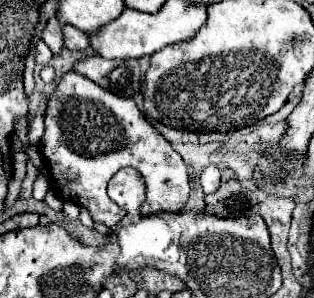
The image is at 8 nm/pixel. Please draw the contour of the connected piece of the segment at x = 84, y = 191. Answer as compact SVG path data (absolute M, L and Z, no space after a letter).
M66 73L60 81L60 85L56 87L56 91L52 93L52 99L48 101L48 109L46 109L46 117L44 117L44 137L42 137L42 157L50 169L50 175L54 177L54 191L60 193L62 199L74 201L82 207L86 207L92 215L94 221L104 223L106 227L114 227L120 223L120 219L124 217L124 211L106 195L106 181L112 177L114 171L122 169L122 167L134 167L136 171L140 171L140 175L146 181L146 201L140 207L142 215L152 215L152 213L160 213L160 211L182 211L186 201L188 201L188 169L180 157L180 153L176 153L170 145L170 141L166 141L144 117L144 113L138 109L136 101L130 97L118 97L114 93L108 93L106 89L102 89L100 85L88 81L86 77L80 77L78 73Z

